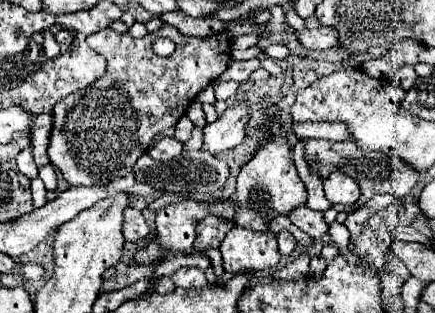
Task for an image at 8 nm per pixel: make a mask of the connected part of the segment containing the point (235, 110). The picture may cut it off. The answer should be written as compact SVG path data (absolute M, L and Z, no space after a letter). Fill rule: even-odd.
M237 103L229 107L217 121L207 123L203 127L203 147L201 151L209 153L223 153L233 149L243 141L243 127L247 121L249 113L247 107Z

